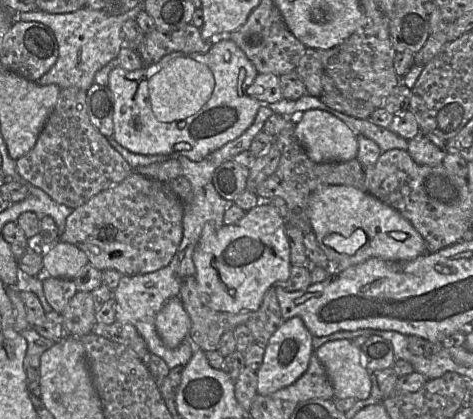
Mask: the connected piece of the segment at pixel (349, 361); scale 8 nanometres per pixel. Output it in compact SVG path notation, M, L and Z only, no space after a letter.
M349 339L329 341L315 350L315 354L324 366L337 399L355 398L365 400L371 393L370 372L365 366L361 348Z

